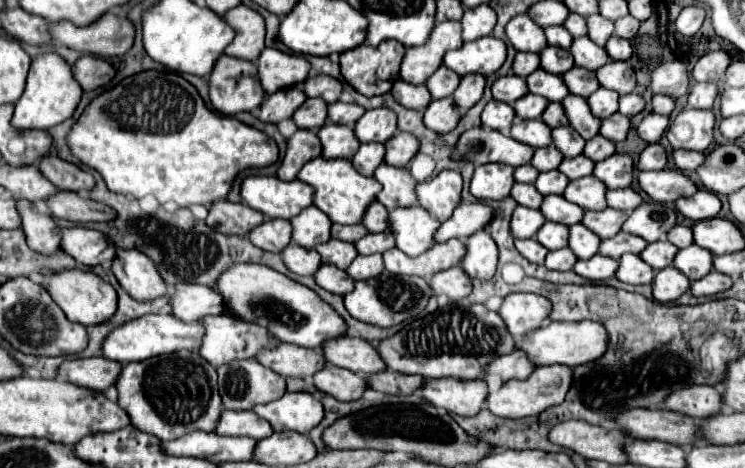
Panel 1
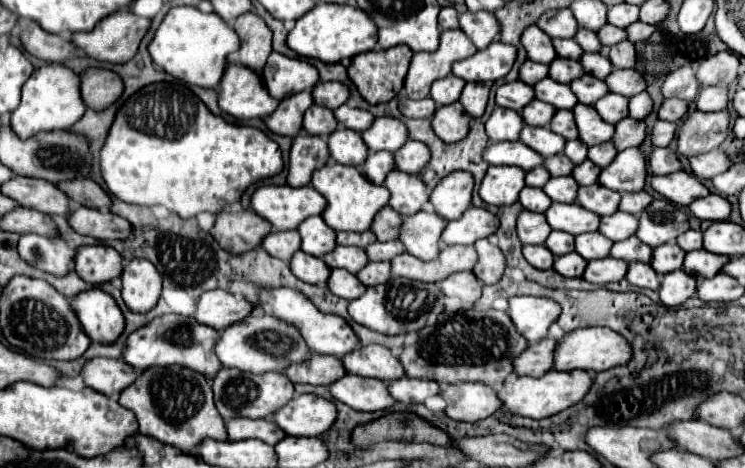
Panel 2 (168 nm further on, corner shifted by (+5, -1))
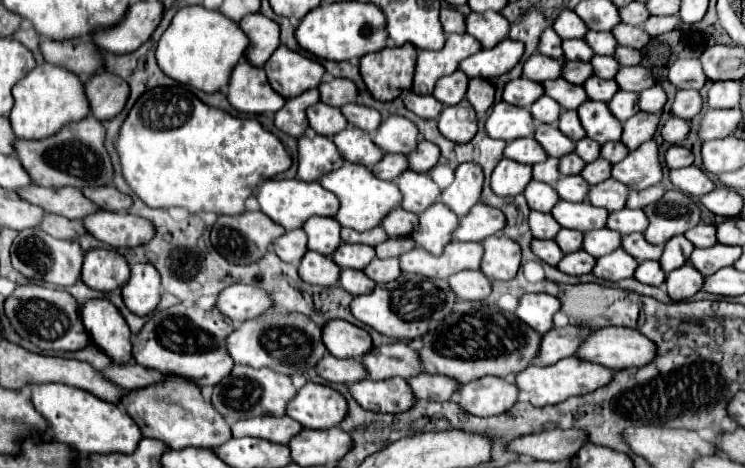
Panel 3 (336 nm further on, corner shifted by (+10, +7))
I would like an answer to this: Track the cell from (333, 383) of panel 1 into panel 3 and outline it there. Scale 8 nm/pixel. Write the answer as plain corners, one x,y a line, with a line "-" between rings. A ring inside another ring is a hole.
390,377
382,381
362,379
348,385
350,395
356,403
370,411
384,411
384,413
400,413
412,407
414,397
408,389
406,379

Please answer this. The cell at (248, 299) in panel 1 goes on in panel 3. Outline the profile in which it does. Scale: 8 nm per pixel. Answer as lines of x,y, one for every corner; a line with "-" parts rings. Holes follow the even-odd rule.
332,319
322,325
322,343
334,357
346,359
358,359
372,347
370,335
344,319

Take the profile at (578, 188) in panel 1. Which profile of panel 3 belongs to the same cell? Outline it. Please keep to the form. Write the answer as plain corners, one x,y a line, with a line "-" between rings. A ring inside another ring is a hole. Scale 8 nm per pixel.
606,179
598,185
592,185
586,199
596,207
616,211
626,205
626,195
628,195
626,185
620,185
616,179

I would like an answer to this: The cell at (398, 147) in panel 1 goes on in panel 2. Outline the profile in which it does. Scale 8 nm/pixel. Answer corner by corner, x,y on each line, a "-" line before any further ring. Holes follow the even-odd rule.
407,141
395,153
395,163
399,171
419,175
429,165
429,147
421,141

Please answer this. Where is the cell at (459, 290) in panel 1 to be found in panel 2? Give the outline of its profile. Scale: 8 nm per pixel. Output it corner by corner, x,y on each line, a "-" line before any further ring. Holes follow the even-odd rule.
461,271
461,273
453,273
451,277
441,281
441,291
447,297
461,297
469,303
475,303
481,297
481,283
477,281
477,277
471,271

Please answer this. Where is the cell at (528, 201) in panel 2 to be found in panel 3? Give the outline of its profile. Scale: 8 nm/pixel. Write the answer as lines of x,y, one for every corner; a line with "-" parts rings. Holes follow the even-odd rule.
530,181
530,183
526,185
524,197
526,197
530,209
542,211
542,213
550,213
552,205
560,199
560,197
556,197
552,185
542,185
542,183
538,183
538,181

